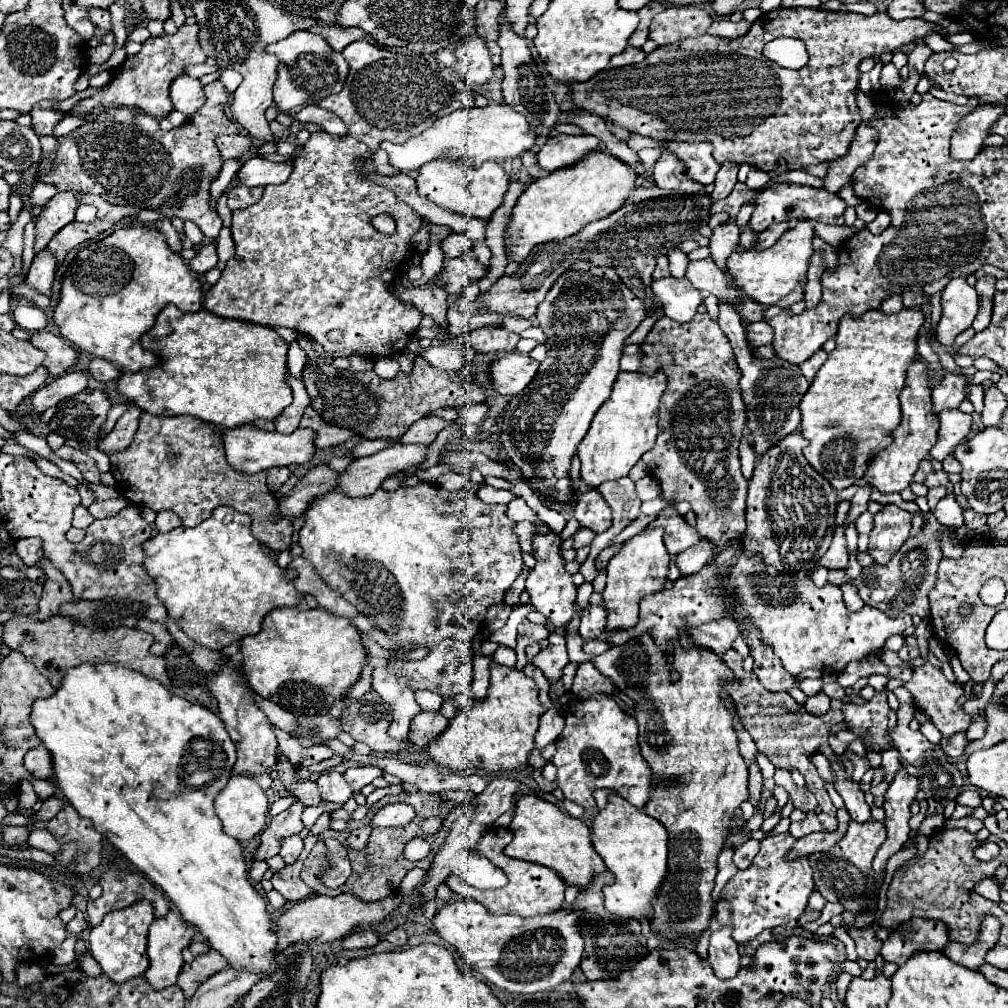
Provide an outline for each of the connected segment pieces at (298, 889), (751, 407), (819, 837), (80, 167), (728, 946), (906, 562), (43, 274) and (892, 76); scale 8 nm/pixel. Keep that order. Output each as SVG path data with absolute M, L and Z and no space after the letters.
M308 835L308 837L304 839L304 851L302 851L300 859L298 859L296 863L292 863L292 865L286 865L282 871L274 873L274 877L270 879L272 885L274 885L274 889L276 889L286 901L290 901L290 903L296 903L296 901L302 901L302 899L314 895L314 891L300 879L302 863L304 863L304 859L306 859L306 855L310 853L310 849L312 849L314 843L316 843L316 837L314 837L314 835Z
M718 301L718 307L720 307L718 323L724 329L726 337L730 339L738 367L742 371L740 389L742 389L742 397L746 403L746 411L748 411L748 429L754 437L754 451L758 455L762 455L768 447L776 445L784 435L796 431L796 427L800 423L798 403L802 401L802 397L810 385L808 385L806 377L802 375L800 367L794 363L788 363L784 359L776 359L776 357L774 357L774 361L758 361L746 345L744 327L742 327L740 315L732 307L732 303Z
M838 809L838 829L834 833L824 833L824 831L818 831L818 833L810 833L802 839L798 839L790 851L790 857L800 857L800 855L812 855L816 851L828 851L832 849L844 835L846 835L846 829L848 829L848 823L850 823L850 815L846 809Z
M214 81L204 87L204 93L210 95L206 99L204 107L199 110L180 127L174 127L172 131L162 131L158 127L158 119L152 115L144 115L130 109L106 109L98 113L94 119L84 123L82 127L74 129L72 133L58 139L58 153L54 159L54 171L50 175L38 175L38 181L52 183L58 187L58 191L82 191L82 193L98 193L110 203L118 205L136 205L140 209L156 209L164 217L172 219L190 219L194 221L204 237L216 239L218 231L222 227L222 221L218 213L208 205L210 199L210 181L218 175L222 167L220 151L214 143L216 135L224 133L238 133L238 125L228 121L222 113L224 103L228 101L228 91L220 81Z
M722 927L710 935L708 961L720 979L730 979L740 971L738 943L732 939L730 927Z
M928 511L924 513L924 525L918 535L904 541L900 551L886 563L886 565L870 565L862 569L862 575L854 581L858 593L866 605L872 605L884 611L890 617L904 617L904 615L918 615L922 621L928 619L928 591L932 591L936 581L938 563L942 559L942 549L938 535L946 531L944 525L936 521L936 517Z
M44 249L44 251L38 251L34 255L34 261L30 265L30 271L28 271L28 277L26 277L26 283L34 289L38 289L42 295L50 297L50 287L52 287L52 277L54 277L54 267L56 267L56 259L54 255Z
M884 63L882 75L880 75L880 83L882 85L890 85L890 87L900 87L902 85L902 77L900 77L898 69L892 63Z

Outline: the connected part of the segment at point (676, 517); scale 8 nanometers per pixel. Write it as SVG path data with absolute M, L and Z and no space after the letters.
M666 501L668 507L660 511L660 515L648 523L644 527L644 531L650 529L664 529L664 543L668 553L680 553L692 545L696 545L700 541L700 535L696 535L696 529L688 525L688 521L676 511L676 503L674 501Z

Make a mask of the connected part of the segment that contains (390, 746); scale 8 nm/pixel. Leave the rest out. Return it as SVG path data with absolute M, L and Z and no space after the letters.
M368 691L362 699L352 701L346 711L342 711L344 731L352 733L356 741L370 745L380 753L398 753L410 749L408 739L392 739L388 735L388 723L392 721L392 711L388 703L382 701L376 691Z

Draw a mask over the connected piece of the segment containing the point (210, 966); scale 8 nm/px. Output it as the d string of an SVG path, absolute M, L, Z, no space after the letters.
M210 947L210 951L196 955L192 963L184 963L180 975L178 975L178 987L184 991L184 995L194 995L202 981L206 981L210 975L224 969L228 961Z

